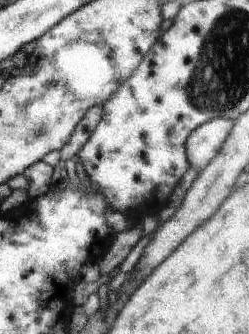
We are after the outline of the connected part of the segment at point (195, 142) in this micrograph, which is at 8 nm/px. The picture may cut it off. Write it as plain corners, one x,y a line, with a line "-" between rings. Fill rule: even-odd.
213,118
190,133
185,142
186,156
196,172
202,172
216,158
233,126
233,120

